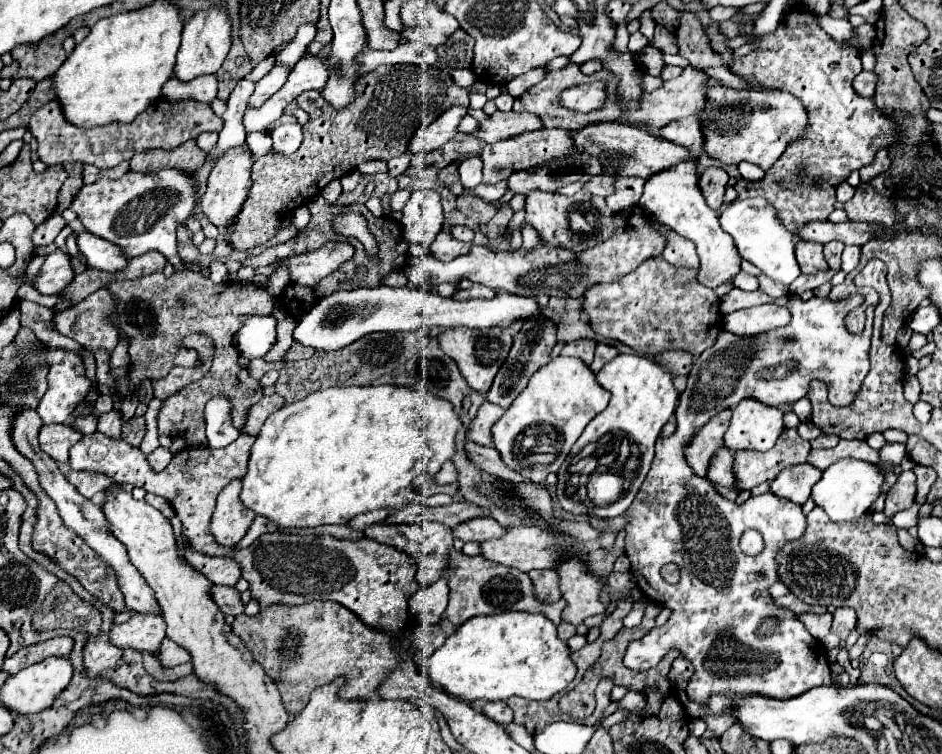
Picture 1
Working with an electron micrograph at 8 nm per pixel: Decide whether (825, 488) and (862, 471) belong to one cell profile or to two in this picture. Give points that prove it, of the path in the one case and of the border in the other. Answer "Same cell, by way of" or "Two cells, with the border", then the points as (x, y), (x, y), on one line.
Same cell, by way of (843, 478)

